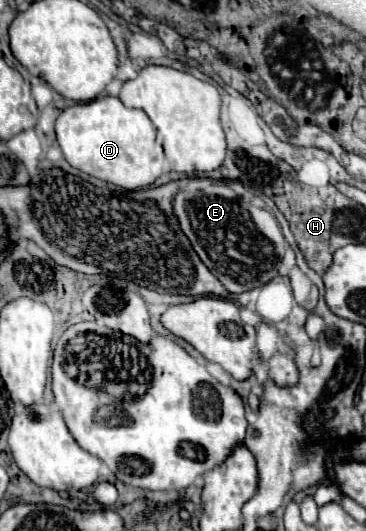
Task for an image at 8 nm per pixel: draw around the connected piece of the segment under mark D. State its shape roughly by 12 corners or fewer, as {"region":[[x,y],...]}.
{"region":[[118,97],[66,107],[64,159],[134,191],[166,169],[158,131]]}

